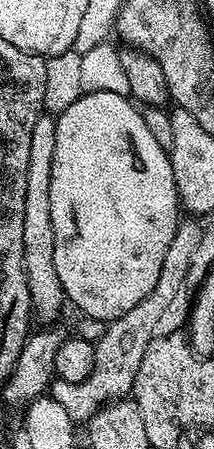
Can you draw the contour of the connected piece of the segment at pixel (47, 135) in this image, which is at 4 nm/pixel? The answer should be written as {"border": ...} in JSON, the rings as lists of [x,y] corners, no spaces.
{"border":[[[50,114],[39,116],[33,125],[33,137],[29,140],[29,170],[25,172],[25,237],[23,238],[23,268],[27,274],[31,310],[40,324],[51,325],[65,307],[63,286],[57,277],[57,265],[53,265],[53,213],[49,213],[49,181],[53,177],[53,149],[57,149],[55,119]]]}

